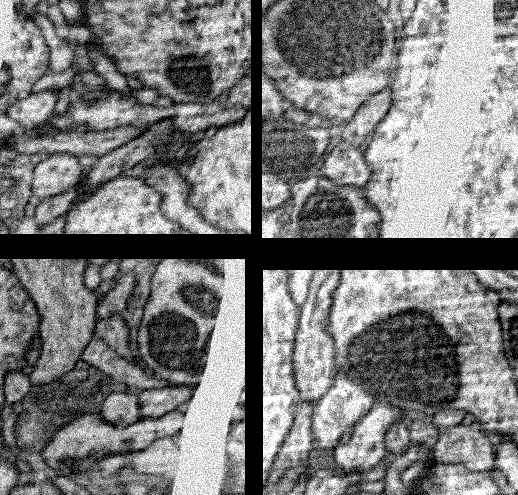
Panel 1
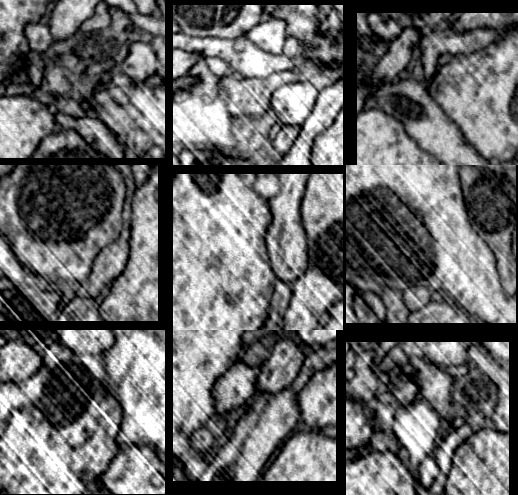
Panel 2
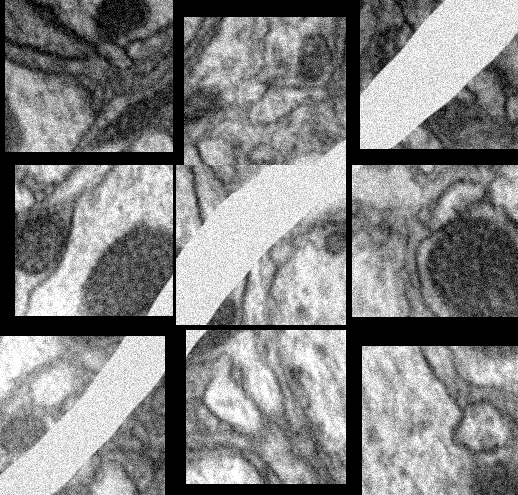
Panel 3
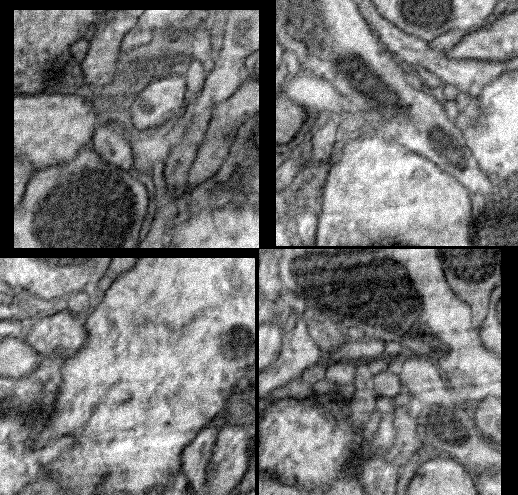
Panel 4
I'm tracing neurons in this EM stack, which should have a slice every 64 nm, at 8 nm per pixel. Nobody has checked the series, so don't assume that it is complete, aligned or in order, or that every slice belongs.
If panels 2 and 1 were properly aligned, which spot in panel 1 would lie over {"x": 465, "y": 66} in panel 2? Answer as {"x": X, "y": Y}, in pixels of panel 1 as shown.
{"x": 225, "y": 140}

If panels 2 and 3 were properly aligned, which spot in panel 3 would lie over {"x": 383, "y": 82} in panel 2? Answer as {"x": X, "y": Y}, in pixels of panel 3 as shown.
{"x": 143, "y": 101}

